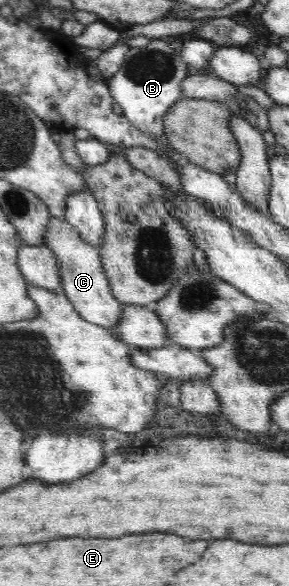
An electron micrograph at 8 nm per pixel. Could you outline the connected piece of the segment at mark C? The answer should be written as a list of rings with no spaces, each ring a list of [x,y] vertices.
[[[51,218],[45,230],[44,244],[53,250],[59,274],[61,275],[60,291],[73,303],[75,310],[87,321],[113,331],[121,320],[123,303],[111,293],[109,279],[105,275],[98,247],[85,242],[77,229],[64,218]]]

